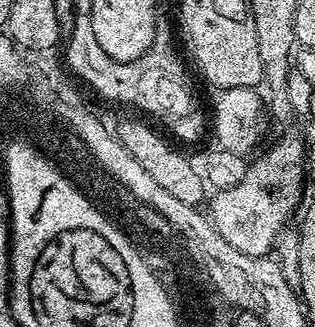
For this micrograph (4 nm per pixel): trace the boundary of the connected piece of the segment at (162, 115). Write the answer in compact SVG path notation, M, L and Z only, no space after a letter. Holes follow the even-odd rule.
M158 16L155 20L155 40L151 42L150 48L136 60L126 62L116 61L106 55L95 38L80 38L80 42L76 42L76 38L68 36L64 48L64 60L70 72L75 73L102 97L122 104L132 102L138 109L154 116L173 139L196 142L204 130L204 112L190 84L186 68L177 50L173 47L174 42L170 34L170 32L173 34L173 30L172 24L166 24ZM76 50L80 50L80 54L84 54L84 58L80 58L80 62L76 62Z

